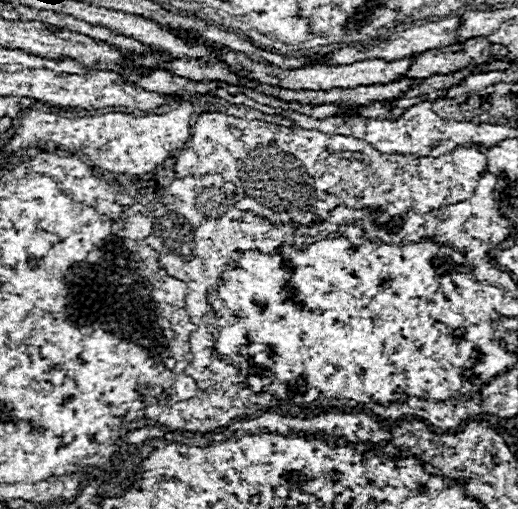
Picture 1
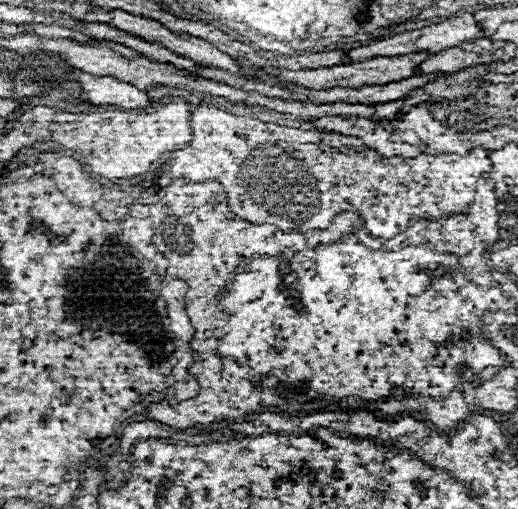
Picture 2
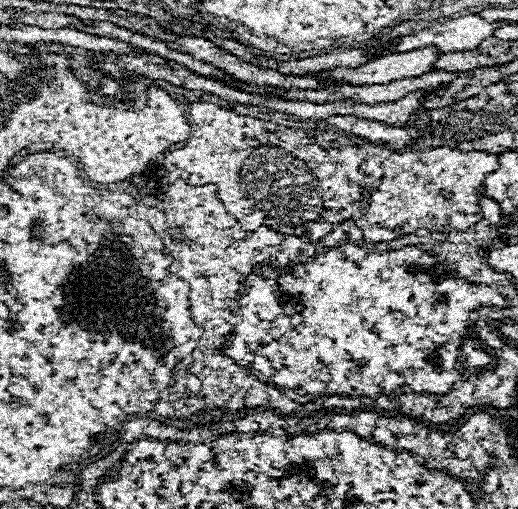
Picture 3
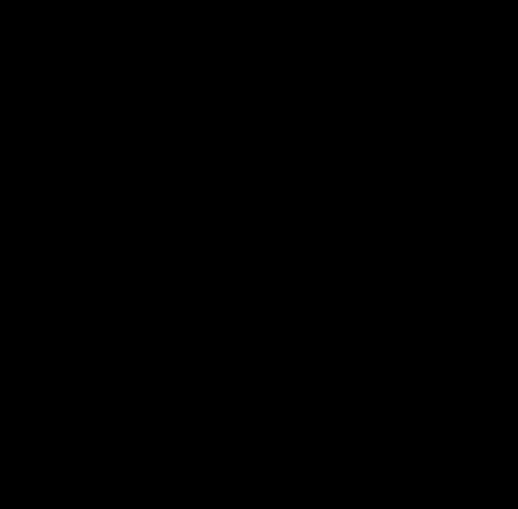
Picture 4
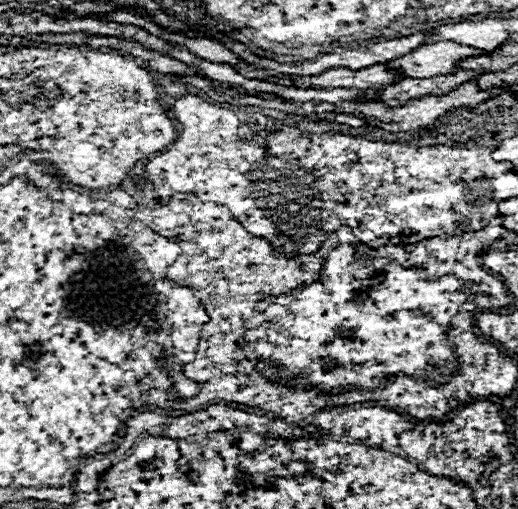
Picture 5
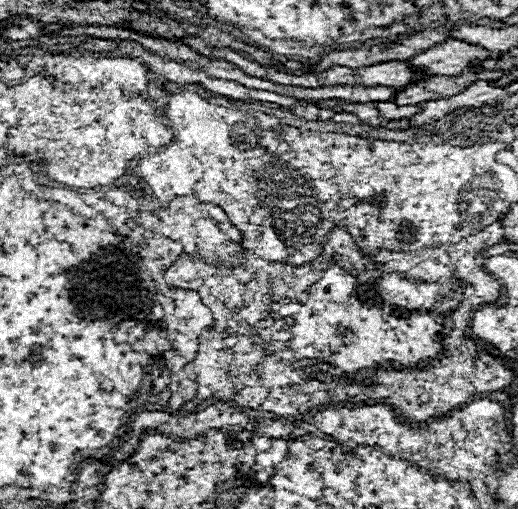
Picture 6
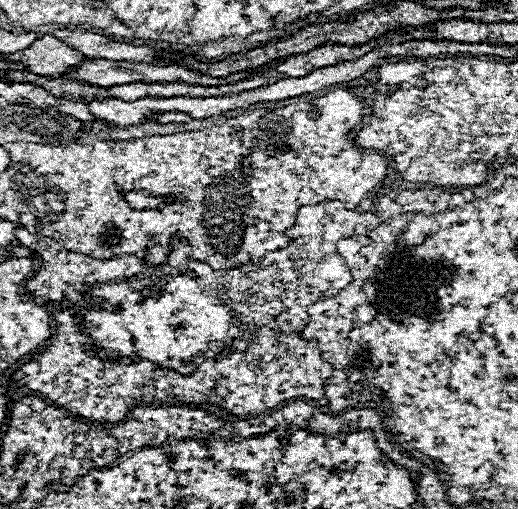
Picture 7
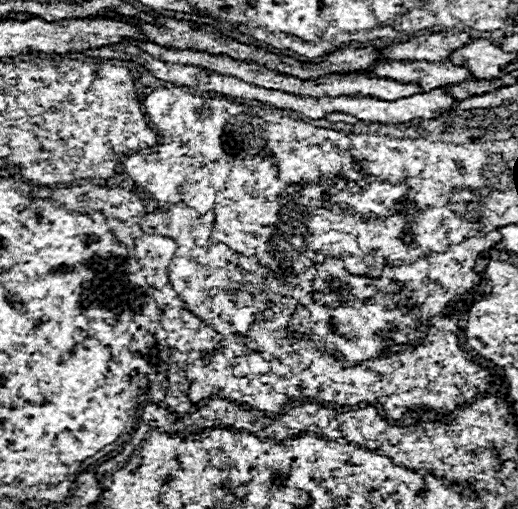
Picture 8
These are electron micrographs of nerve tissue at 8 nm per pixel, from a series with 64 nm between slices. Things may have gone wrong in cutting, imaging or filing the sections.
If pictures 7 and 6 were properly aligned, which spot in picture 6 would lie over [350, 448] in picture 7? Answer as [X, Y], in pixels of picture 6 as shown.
[167, 448]

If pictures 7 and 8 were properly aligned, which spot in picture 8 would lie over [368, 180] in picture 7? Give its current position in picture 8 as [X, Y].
[149, 180]

